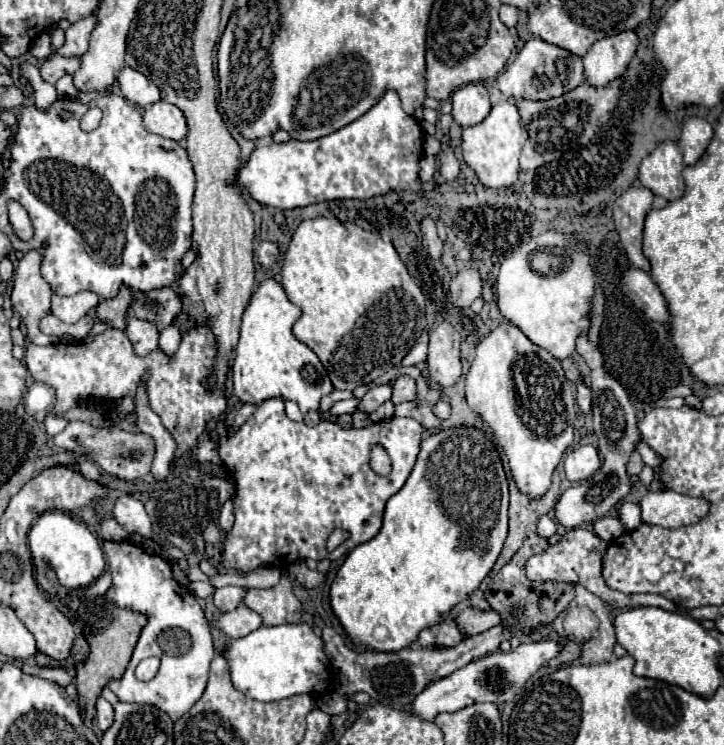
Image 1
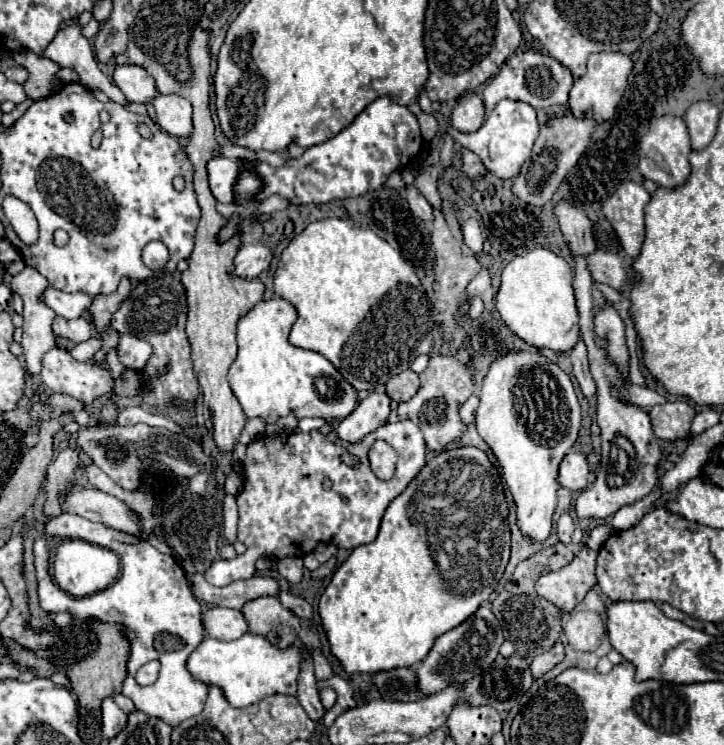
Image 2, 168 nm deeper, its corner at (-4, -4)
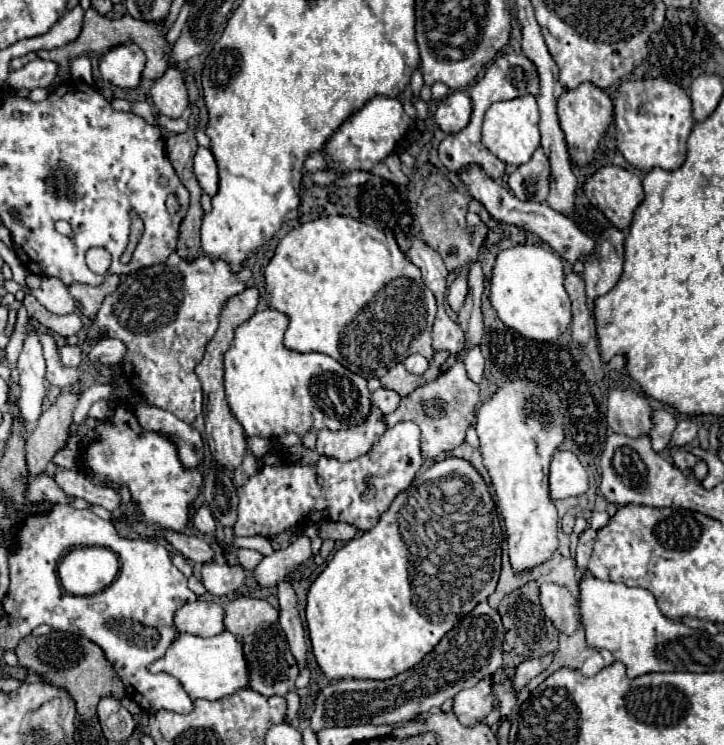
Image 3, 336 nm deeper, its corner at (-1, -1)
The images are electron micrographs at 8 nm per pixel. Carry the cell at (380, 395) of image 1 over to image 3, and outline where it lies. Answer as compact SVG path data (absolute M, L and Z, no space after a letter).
M372 407L372 413L368 419L350 431L328 431L322 429L318 433L316 451L322 457L334 457L338 461L352 461L364 453L368 453L374 443L382 437L386 431L386 423L382 419L382 411L378 407Z

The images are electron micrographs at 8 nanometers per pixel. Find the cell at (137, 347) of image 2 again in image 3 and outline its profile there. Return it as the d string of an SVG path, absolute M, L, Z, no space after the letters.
M98 339L96 345L90 347L86 353L90 363L102 363L102 365L114 365L118 363L126 353L126 345L118 339Z

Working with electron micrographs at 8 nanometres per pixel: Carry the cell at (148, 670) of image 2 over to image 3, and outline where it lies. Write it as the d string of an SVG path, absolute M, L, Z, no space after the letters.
M228 631L208 637L208 639L196 637L190 633L180 633L180 637L176 637L176 641L172 641L172 645L168 647L168 653L164 653L164 657L160 657L160 661L154 661L150 665L150 671L152 673L162 671L162 673L176 677L192 701L222 699L248 685L248 681L246 681L248 669L246 669L242 645Z

